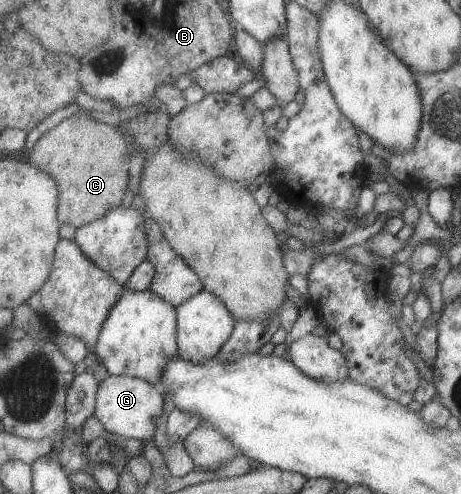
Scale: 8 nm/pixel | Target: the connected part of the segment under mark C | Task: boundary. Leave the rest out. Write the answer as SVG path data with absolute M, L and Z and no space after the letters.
M80 107L43 133L26 159L31 166L47 173L56 182L57 220L74 228L92 223L107 214L111 207L119 206L128 183L128 173L123 164L129 158L123 134L117 127L92 119L88 113Z

